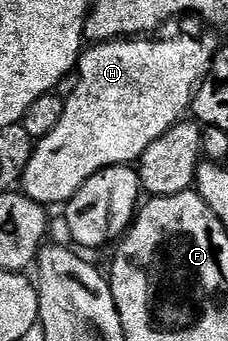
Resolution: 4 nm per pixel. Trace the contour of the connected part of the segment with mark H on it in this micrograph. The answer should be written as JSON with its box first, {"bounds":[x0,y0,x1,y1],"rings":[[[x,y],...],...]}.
{"bounds":[19,35,211,205],"rings":[[[181,35],[178,39],[157,38],[161,37],[122,37],[82,50],[75,68],[79,74],[78,85],[65,99],[63,118],[47,137],[36,140],[31,161],[27,161],[27,169],[21,174],[19,187],[28,199],[42,205],[68,203],[92,175],[104,167],[136,164],[151,141],[163,137],[163,133],[186,118],[197,88],[208,76],[211,51],[189,35]]]}

